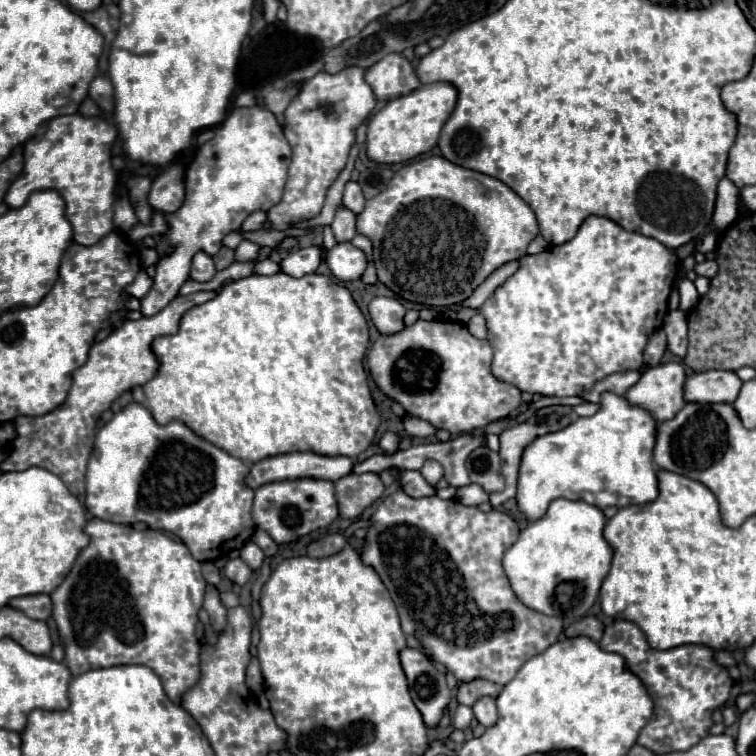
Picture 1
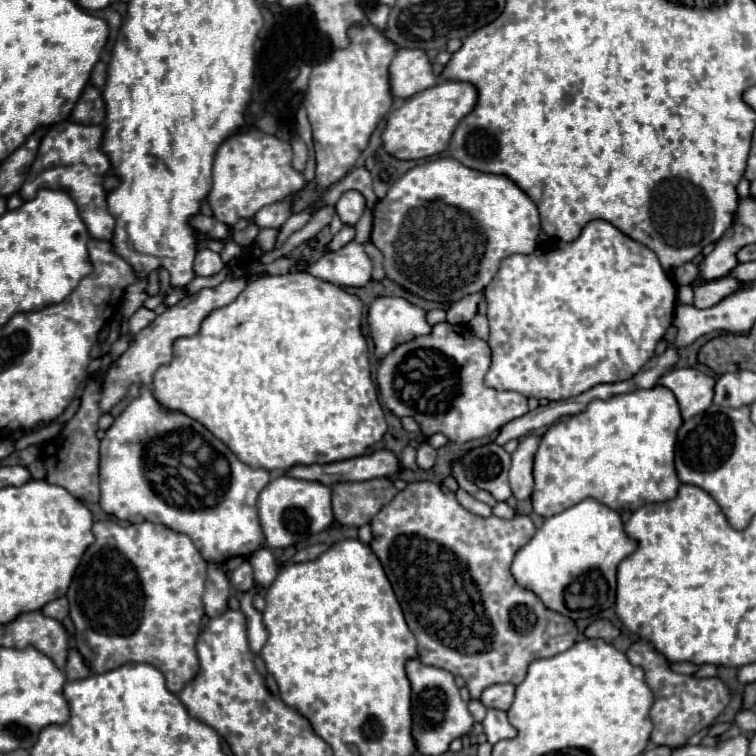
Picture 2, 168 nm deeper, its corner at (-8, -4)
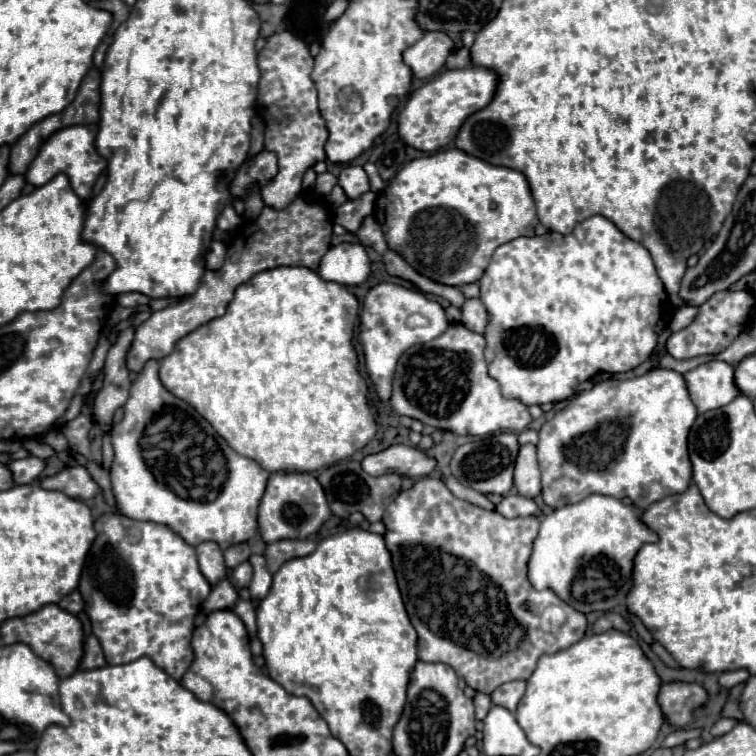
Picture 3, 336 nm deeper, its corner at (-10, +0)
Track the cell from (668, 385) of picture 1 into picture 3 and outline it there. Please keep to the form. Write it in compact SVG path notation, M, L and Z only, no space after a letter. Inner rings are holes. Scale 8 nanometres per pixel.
M715 360L701 364L685 372L683 378L699 414L713 408L721 408L739 394L733 382L733 366L727 362Z

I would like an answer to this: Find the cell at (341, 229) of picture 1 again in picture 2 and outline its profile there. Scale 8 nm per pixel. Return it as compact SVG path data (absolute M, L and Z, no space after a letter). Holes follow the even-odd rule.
M347 190L343 192L343 196L339 198L337 206L335 206L339 218L345 222L345 224L351 224L355 226L355 222L361 218L363 210L365 210L365 198L361 192L357 190Z

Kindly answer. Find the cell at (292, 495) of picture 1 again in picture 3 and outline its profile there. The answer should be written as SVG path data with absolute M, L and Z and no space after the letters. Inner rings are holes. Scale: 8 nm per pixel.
M275 472L269 476L267 490L259 504L259 534L265 544L273 544L287 538L307 538L315 534L323 522L331 516L323 486L319 480L305 472Z

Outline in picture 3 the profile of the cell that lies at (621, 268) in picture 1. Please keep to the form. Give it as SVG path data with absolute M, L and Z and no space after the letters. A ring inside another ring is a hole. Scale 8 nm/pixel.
M603 216L583 220L567 236L547 232L533 238L515 238L499 246L479 286L489 314L485 330L489 374L499 382L503 396L517 398L525 406L571 400L575 388L599 372L615 374L637 368L649 360L659 332L671 318L671 302L649 250L629 240Z

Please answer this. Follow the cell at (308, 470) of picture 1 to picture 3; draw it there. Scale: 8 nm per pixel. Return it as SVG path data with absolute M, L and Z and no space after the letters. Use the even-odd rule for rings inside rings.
M393 444L377 454L365 456L361 460L361 466L371 476L381 476L381 474L393 472L399 476L421 478L421 476L427 476L435 468L435 460L413 446Z

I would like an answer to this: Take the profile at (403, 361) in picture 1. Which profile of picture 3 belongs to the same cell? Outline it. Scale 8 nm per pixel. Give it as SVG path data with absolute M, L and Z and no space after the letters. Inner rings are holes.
M449 324L447 332L439 338L405 350L393 376L393 394L389 400L393 412L459 436L485 436L497 430L525 430L533 420L527 406L501 394L497 380L487 374L483 350L485 338L467 330L463 324Z

